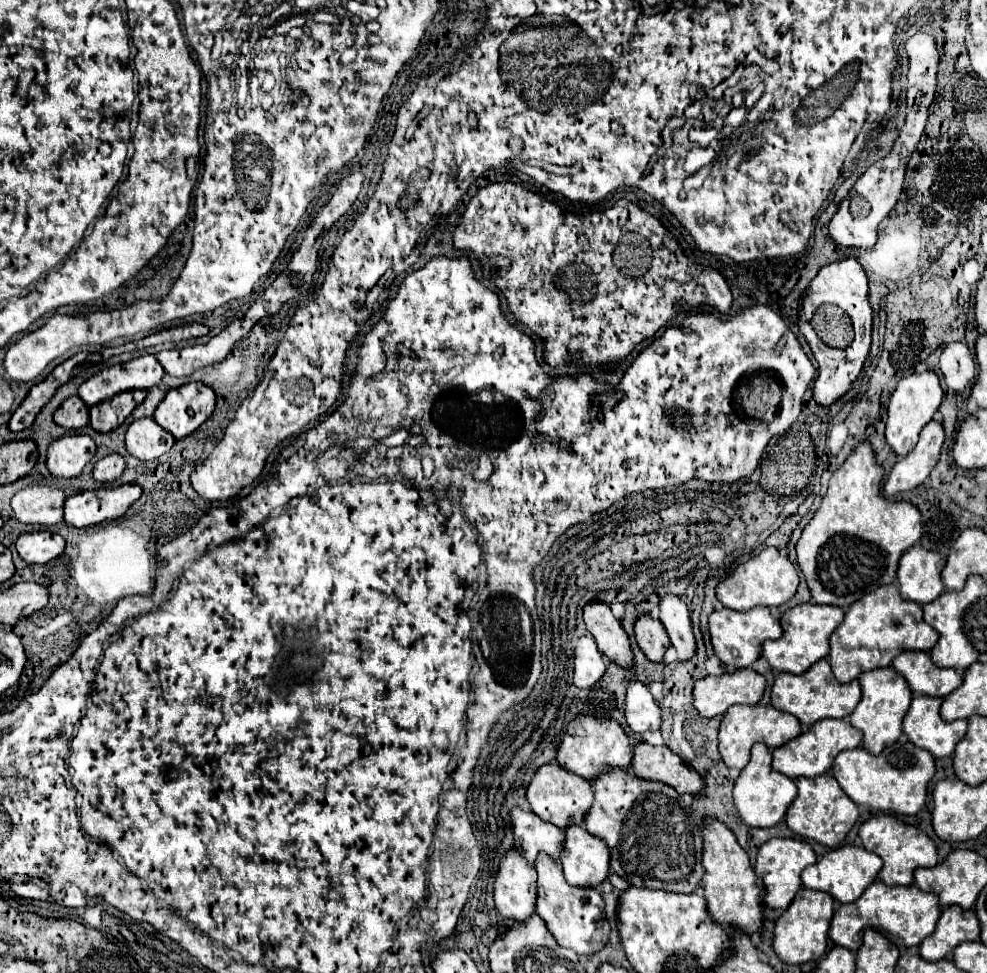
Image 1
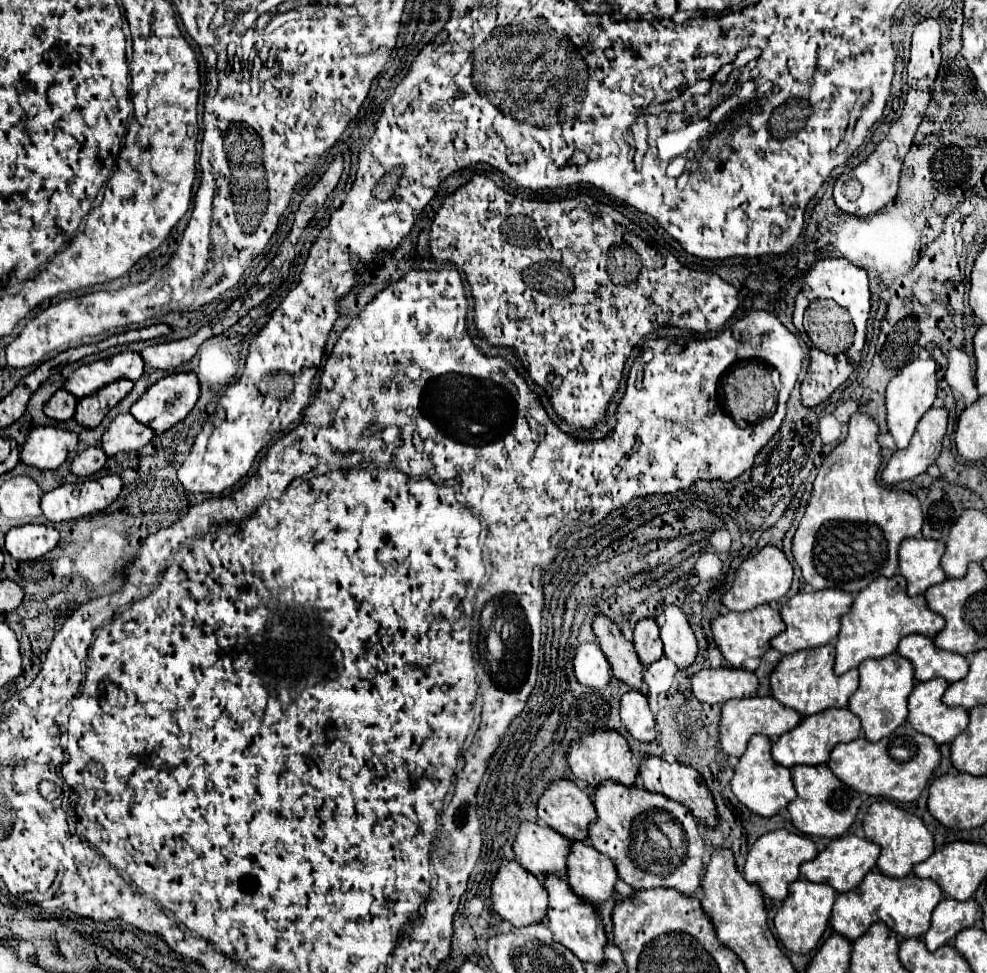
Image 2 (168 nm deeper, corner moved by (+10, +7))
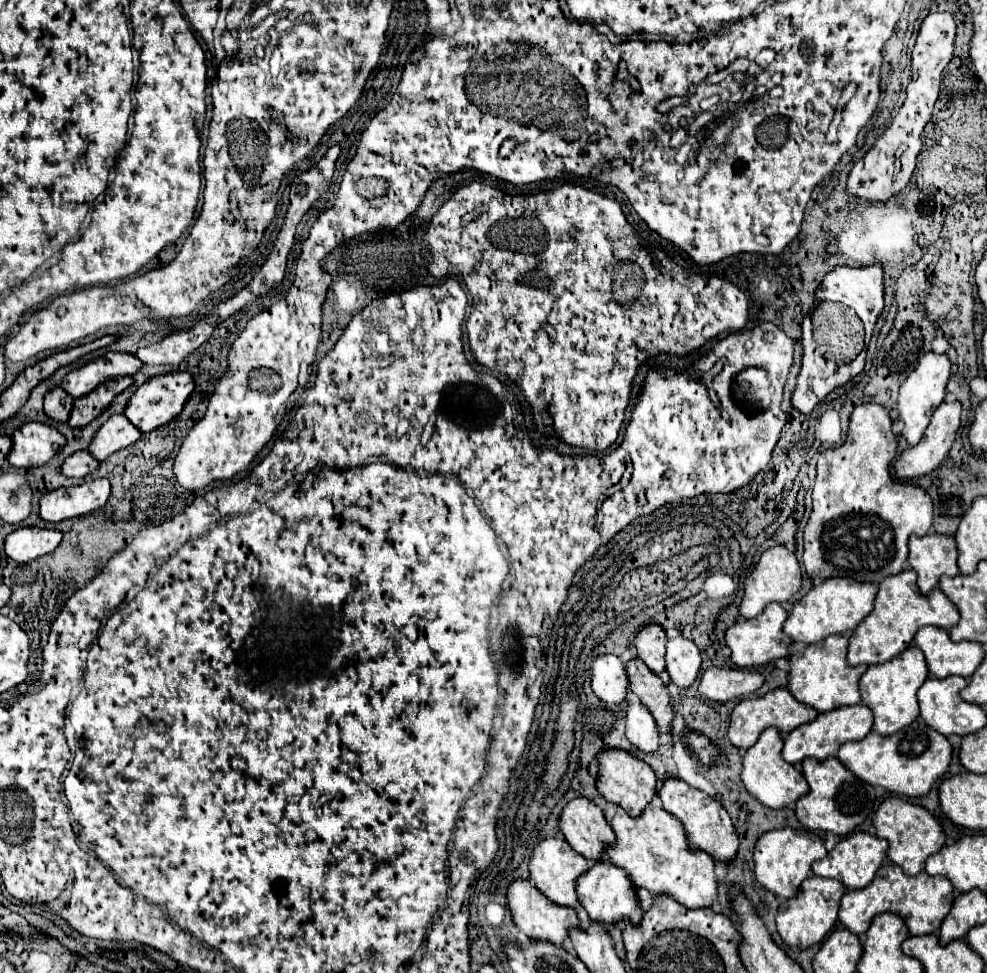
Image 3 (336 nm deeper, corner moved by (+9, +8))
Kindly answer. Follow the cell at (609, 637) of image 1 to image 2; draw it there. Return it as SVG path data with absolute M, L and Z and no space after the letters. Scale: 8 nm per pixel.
M597 612L595 620L593 620L593 634L597 636L601 652L607 656L607 660L613 668L613 676L623 680L631 688L647 694L647 686L643 684L643 676L641 676L639 656L635 654L633 644L629 640L625 640L625 636L617 628L617 624L611 618L607 618L605 614Z

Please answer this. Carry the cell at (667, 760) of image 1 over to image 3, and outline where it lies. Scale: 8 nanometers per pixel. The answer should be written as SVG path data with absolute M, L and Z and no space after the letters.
M666 779L666 783L658 791L658 797L662 799L664 809L682 821L692 849L706 851L708 855L712 855L716 861L722 861L722 863L730 863L734 859L738 851L738 835L734 831L734 825L726 809L722 809L710 795L698 789L692 789L688 783L680 779Z

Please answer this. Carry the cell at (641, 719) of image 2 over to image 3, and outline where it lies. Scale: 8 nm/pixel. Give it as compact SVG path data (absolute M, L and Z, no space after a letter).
M632 703L628 707L626 737L634 747L646 753L652 753L660 747L658 727L654 723L654 717L650 715L650 711L646 711L646 707L642 707L642 703Z

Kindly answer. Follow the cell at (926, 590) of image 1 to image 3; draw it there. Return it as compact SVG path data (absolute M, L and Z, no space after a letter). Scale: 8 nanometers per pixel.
M930 533L924 537L910 535L910 565L918 573L918 587L922 593L930 593L942 575L958 575L958 547L950 535Z

